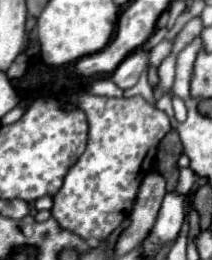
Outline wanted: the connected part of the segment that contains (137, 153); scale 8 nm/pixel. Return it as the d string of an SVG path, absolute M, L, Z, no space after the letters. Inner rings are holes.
M75 92L69 102L87 114L89 142L79 162L67 172L63 188L53 196L51 214L65 230L83 240L105 240L131 212L139 184L149 172L145 160L155 158L159 142L171 130L171 122L165 112L141 96L107 98Z

